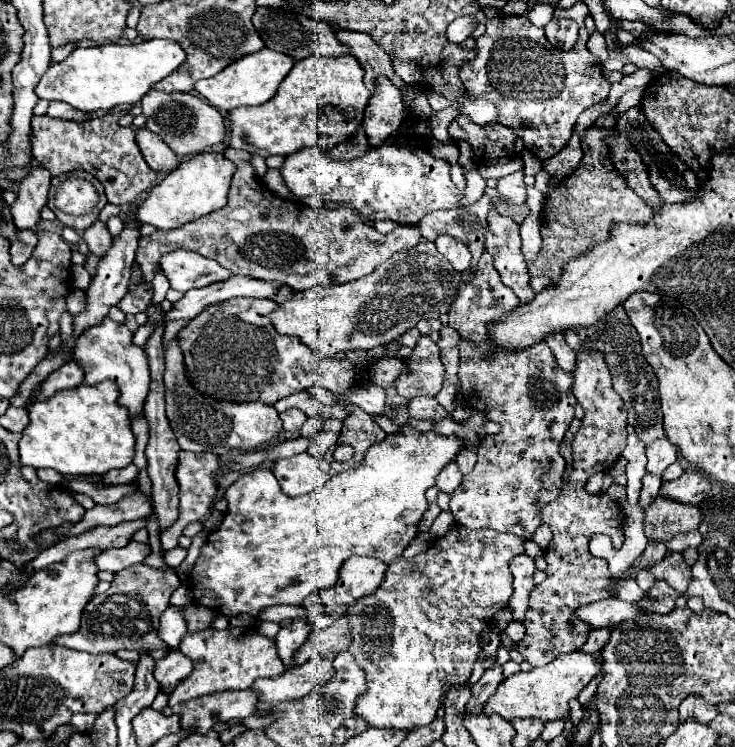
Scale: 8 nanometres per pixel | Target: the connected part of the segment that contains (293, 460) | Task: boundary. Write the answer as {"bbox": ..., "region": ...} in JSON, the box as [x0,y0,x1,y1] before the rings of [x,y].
{"bbox":[274,452,330,498],"region":[[[310,452],[276,460],[274,474],[282,486],[282,492],[292,498],[322,488],[330,478],[330,474],[318,468],[318,460]]]}

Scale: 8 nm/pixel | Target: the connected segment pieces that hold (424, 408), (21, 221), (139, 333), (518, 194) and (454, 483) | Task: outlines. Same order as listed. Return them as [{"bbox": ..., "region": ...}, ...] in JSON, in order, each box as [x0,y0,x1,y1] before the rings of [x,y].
[{"bbox":[408,396,450,422],"region":[[[417,396],[408,402],[408,416],[414,420],[440,422],[440,420],[448,418],[450,414],[444,410],[444,406],[438,404],[436,398]]]},{"bbox":[10,168,52,230],"region":[[[34,168],[22,182],[18,190],[16,202],[10,206],[14,216],[14,226],[18,230],[34,230],[40,220],[40,210],[44,208],[48,200],[52,176],[42,170]]]},{"bbox":[134,322,156,346],"region":[[[146,322],[144,326],[138,326],[138,330],[134,334],[134,344],[136,346],[146,346],[146,342],[152,336],[154,330],[156,330],[156,324],[152,324],[152,322]]]},{"bbox":[496,172,526,206],"region":[[[512,172],[508,176],[502,176],[498,180],[496,190],[506,198],[506,202],[514,204],[514,206],[522,206],[526,204],[526,186],[524,186],[524,172]]]},{"bbox":[436,462,462,494],"region":[[[450,462],[442,468],[442,472],[436,476],[436,486],[442,490],[442,492],[448,492],[452,494],[462,482],[462,472],[458,468],[456,462]]]}]

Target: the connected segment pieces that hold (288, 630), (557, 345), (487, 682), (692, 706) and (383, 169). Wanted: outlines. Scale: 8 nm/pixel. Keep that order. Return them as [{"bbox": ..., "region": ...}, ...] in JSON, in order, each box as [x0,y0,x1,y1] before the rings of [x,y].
[{"bbox":[276,618,310,670],"region":[[[304,618],[294,620],[290,626],[280,628],[280,632],[276,634],[276,648],[278,654],[286,666],[286,670],[294,668],[294,654],[298,652],[298,648],[302,648],[302,644],[306,644],[310,636],[310,624],[306,624]]]},{"bbox":[544,332,576,372],"region":[[[554,332],[554,334],[546,336],[546,338],[544,338],[544,342],[550,346],[550,350],[552,350],[552,354],[556,356],[558,364],[560,364],[564,370],[570,370],[570,372],[572,372],[572,370],[574,370],[576,354],[574,354],[574,350],[566,344],[566,340],[564,340],[562,332]]]},{"bbox":[466,662,502,712],"region":[[[498,662],[492,664],[494,668],[488,668],[484,676],[472,686],[472,698],[466,704],[466,712],[482,712],[482,704],[496,692],[498,684],[502,682],[502,668]]]},{"bbox":[678,696,718,724],"region":[[[688,696],[686,700],[682,700],[682,704],[680,704],[678,710],[680,710],[680,722],[684,722],[686,718],[692,716],[696,722],[708,724],[718,714],[716,706],[706,704],[700,696]]]},{"bbox":[280,130,462,226],"region":[[[396,130],[382,148],[370,148],[366,156],[346,164],[334,162],[316,148],[304,148],[302,152],[290,154],[280,172],[292,198],[312,208],[323,208],[325,203],[342,204],[370,220],[394,220],[402,226],[416,226],[434,210],[458,208],[462,198],[462,192],[450,178],[450,164],[429,154],[427,138],[424,140],[424,136],[410,131],[409,139],[408,131]]]}]

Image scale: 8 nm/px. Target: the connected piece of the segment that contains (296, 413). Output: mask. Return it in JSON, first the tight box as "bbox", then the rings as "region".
{"bbox":[280,408,306,434],"region":[[[290,408],[290,410],[282,412],[280,418],[284,422],[284,430],[292,432],[292,434],[300,434],[300,430],[302,430],[302,426],[306,422],[306,414],[302,410],[298,410],[298,408]]]}

